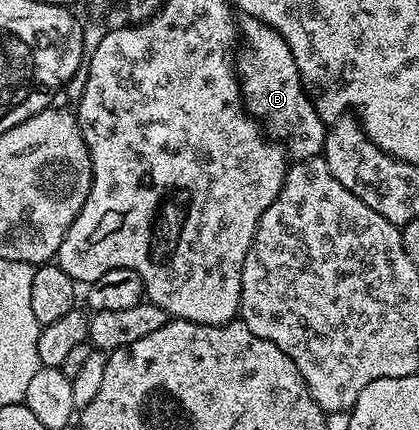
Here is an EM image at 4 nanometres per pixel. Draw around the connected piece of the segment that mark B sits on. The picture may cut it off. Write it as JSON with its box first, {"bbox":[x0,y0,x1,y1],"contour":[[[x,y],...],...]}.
{"bbox":[235,16,327,160],"contour":[[[248,16],[242,17],[239,22],[239,34],[243,39],[243,46],[245,42],[245,51],[240,51],[239,57],[235,62],[235,69],[239,75],[239,81],[241,84],[241,97],[243,99],[243,105],[248,110],[250,116],[257,119],[258,123],[263,127],[264,133],[268,135],[270,139],[276,140],[278,143],[283,144],[284,149],[288,151],[294,159],[300,160],[302,158],[316,158],[325,149],[325,135],[327,133],[327,124],[322,121],[319,116],[319,112],[313,107],[313,102],[310,100],[309,95],[305,93],[305,86],[301,83],[301,77],[299,76],[299,68],[297,67],[297,61],[295,56],[291,52],[291,48],[287,44],[287,40],[283,40],[283,36],[277,31],[272,30],[267,24],[263,24],[257,18],[251,18]]]}

